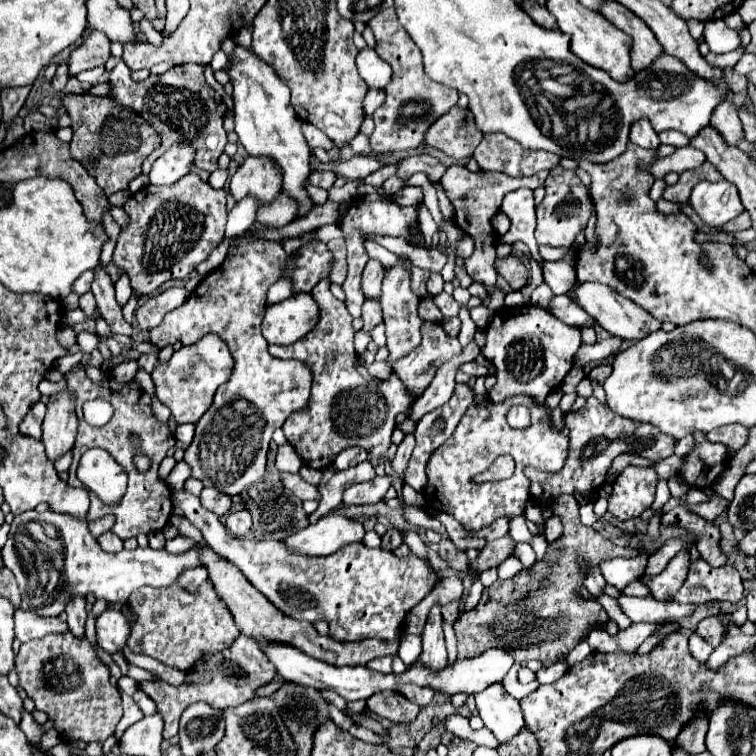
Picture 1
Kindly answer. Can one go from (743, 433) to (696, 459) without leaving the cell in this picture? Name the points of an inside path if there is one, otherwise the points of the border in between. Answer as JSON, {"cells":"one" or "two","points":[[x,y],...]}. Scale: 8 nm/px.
{"cells":"two","points":[[706,433],[706,437],[709,442],[719,443],[720,445],[726,446],[729,460]]}

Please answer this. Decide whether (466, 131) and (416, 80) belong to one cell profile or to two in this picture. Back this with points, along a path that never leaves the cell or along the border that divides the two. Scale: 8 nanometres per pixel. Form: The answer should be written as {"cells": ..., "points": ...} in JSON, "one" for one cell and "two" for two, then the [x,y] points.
{"cells":"two","points":[[423,144],[427,130],[435,122],[437,122],[437,120],[439,120],[441,116],[447,114],[447,112],[453,106],[458,105]]}

